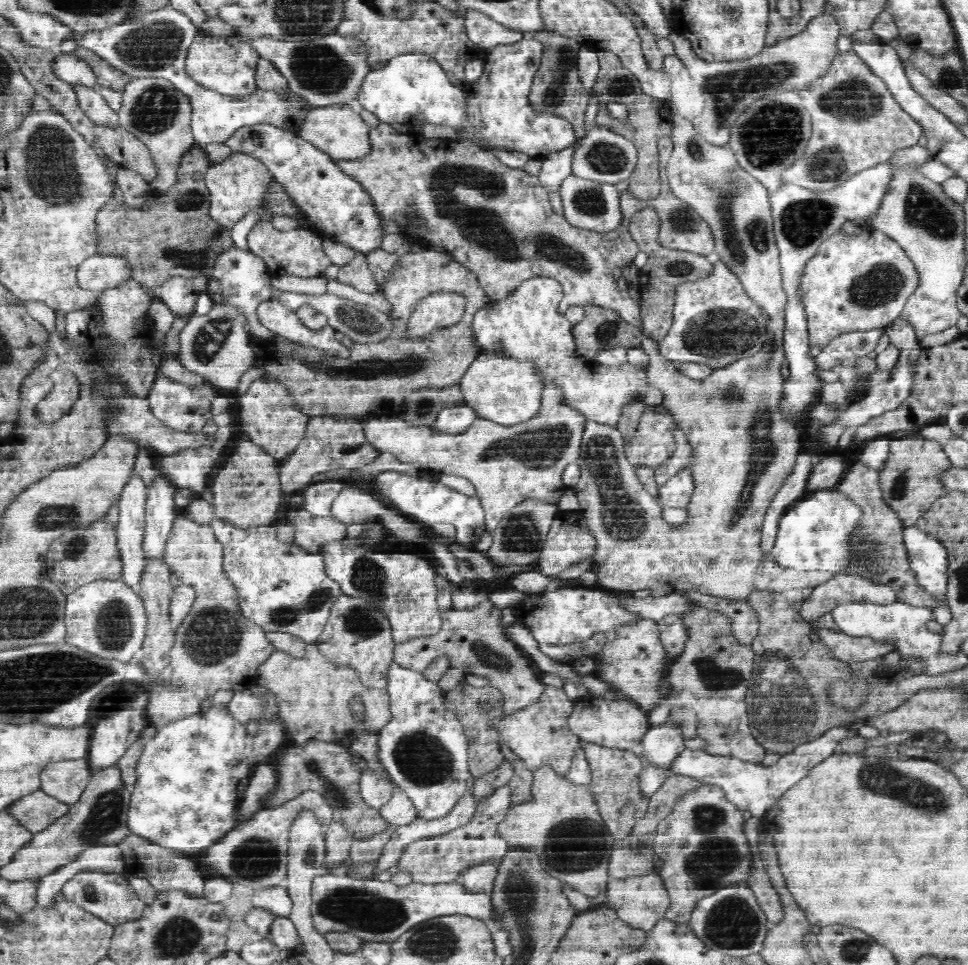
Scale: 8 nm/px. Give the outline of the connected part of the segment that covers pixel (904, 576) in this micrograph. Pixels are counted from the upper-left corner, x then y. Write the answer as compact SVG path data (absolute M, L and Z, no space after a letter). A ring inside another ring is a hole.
M854 461L849 472L844 476L839 487L854 501L858 502L863 508L864 514L861 518L861 528L866 530L866 535L874 535L880 543L879 562L887 568L883 575L871 576L871 574L858 572L856 567L847 570L850 574L861 574L872 580L877 580L892 587L897 598L902 602L913 604L914 606L926 606L928 608L936 608L938 605L944 605L949 608L949 603L944 598L939 598L937 594L928 592L923 586L919 585L917 574L911 569L911 558L908 554L906 543L904 543L905 524L902 522L900 515L886 502L880 475L873 470L865 467L858 461Z

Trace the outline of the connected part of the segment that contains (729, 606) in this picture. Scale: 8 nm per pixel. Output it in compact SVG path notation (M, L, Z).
M682 590L680 594L700 606L722 613L730 621L730 635L742 647L750 647L758 632L758 617L743 599L726 598L700 592L699 590Z

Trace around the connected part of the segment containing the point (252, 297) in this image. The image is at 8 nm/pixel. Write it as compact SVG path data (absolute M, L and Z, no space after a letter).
M238 247L224 251L212 271L209 281L207 282L207 292L212 297L215 304L237 304L247 314L249 321L248 329L253 336L258 336L262 339L272 338L272 331L268 331L261 324L258 315L256 315L256 306L264 300L273 298L271 294L268 280L273 276L271 270L266 266L266 263L251 251L243 251Z

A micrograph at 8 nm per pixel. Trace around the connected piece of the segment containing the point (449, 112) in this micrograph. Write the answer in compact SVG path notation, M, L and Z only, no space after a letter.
M414 52L400 54L392 58L387 66L372 69L364 79L364 84L362 85L362 90L358 93L357 100L362 104L363 108L373 112L379 118L380 122L387 122L388 124L398 122L412 126L422 122L445 123L456 129L458 124L464 122L464 91L462 87L450 82L446 71L440 63L426 53Z

